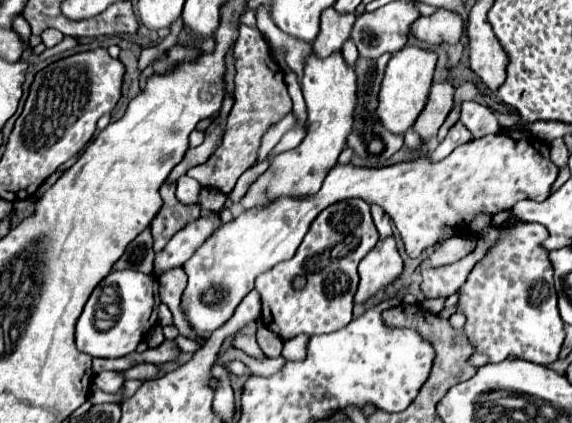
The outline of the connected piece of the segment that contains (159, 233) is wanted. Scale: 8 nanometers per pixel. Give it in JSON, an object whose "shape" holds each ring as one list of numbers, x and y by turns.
{"shape":[[166,182,160,188,160,196,164,200,164,206,152,220,152,236,154,236,154,252,162,252,168,240,188,224,188,220,195,220,200,216,199,205,183,205,175,196,176,185]]}

